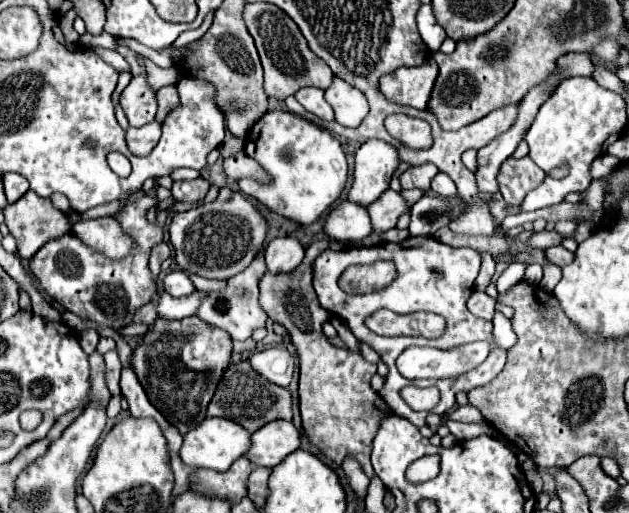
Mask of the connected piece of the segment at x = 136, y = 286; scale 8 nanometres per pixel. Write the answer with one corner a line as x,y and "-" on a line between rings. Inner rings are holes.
147,195
142,198
125,206
117,216
123,230
137,240
137,252
129,256
129,260
105,260
103,256
97,256
97,252
89,252
89,248
75,234
61,236
61,240
45,244
45,248
41,248
41,252
29,260
29,270
37,278
41,292
47,298
63,304
69,312
97,324
111,326
115,330
131,324
135,310
151,302
157,292
147,262
151,248
163,242
163,230
157,224
147,222
146,218
148,208
156,205
156,200

